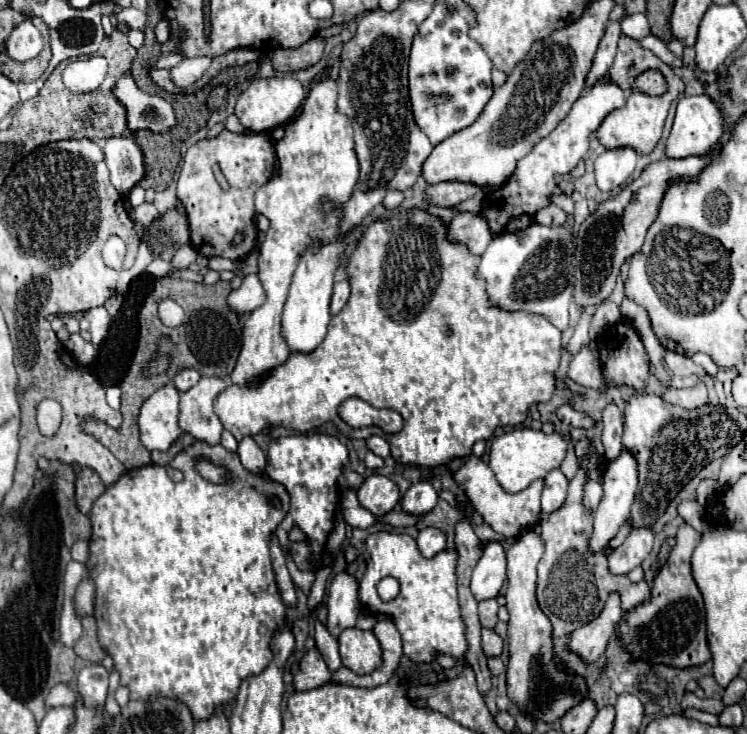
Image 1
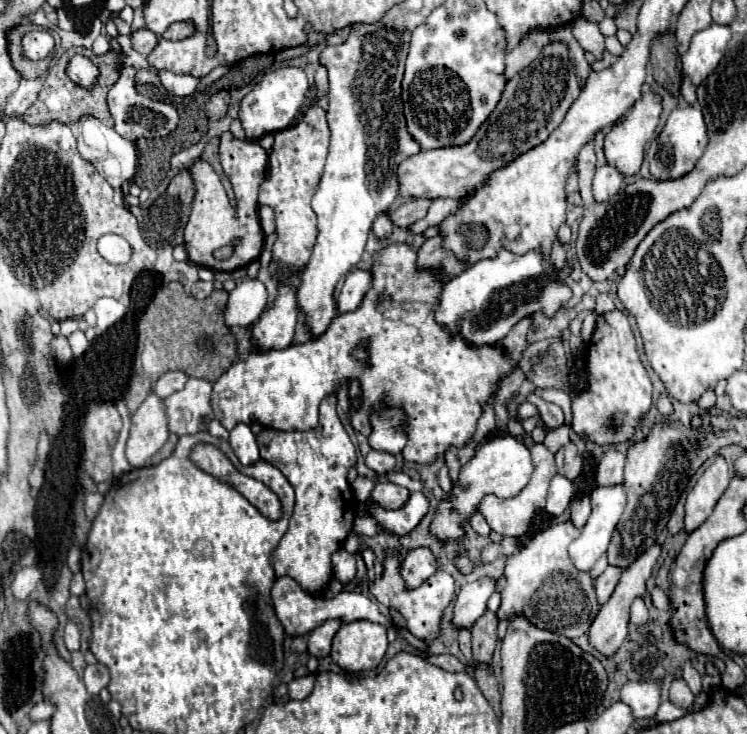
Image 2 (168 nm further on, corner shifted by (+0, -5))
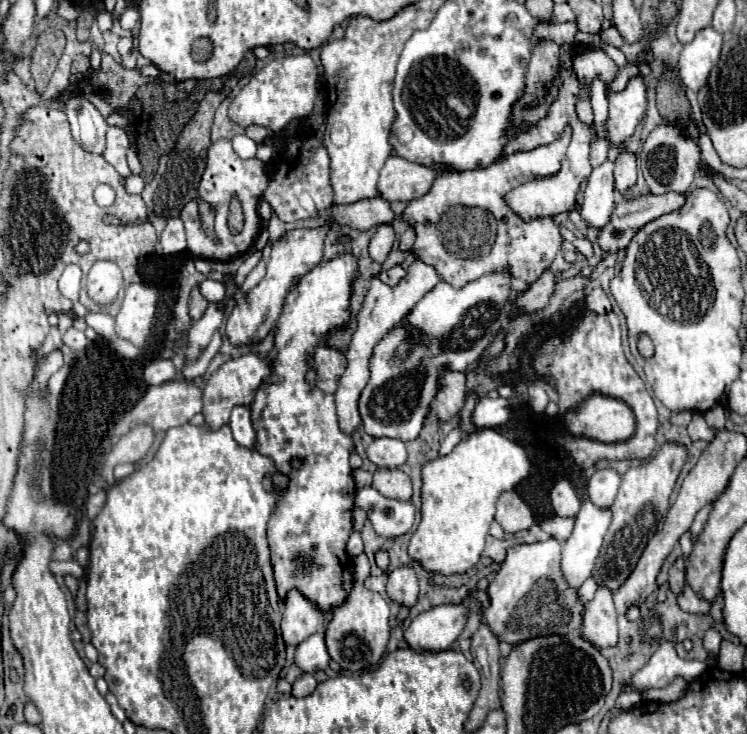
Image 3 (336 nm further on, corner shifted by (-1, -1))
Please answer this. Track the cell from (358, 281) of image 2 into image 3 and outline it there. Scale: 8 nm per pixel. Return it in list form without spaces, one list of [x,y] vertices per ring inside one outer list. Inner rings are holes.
[[[396,264],[396,266],[392,266],[390,270],[384,270],[384,272],[376,274],[376,276],[380,276],[380,280],[382,280],[384,284],[388,284],[388,286],[396,286],[398,280],[404,276],[404,268],[402,268],[400,264]]]

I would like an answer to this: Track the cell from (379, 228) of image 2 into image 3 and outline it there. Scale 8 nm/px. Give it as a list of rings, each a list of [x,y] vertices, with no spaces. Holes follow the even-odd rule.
[[[382,224],[382,226],[378,228],[378,232],[372,236],[370,246],[368,246],[372,260],[384,262],[384,260],[388,258],[390,250],[392,250],[392,244],[394,244],[394,230],[392,230],[392,226]]]

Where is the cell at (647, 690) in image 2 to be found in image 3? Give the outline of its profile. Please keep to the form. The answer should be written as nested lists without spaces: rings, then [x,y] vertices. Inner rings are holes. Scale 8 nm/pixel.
[[[662,642],[660,648],[656,650],[656,654],[648,660],[648,664],[632,676],[630,686],[632,686],[632,690],[642,694],[650,688],[668,686],[680,672],[688,682],[692,682],[706,668],[708,668],[706,662],[678,658],[676,650],[674,650],[674,644],[672,642]]]

